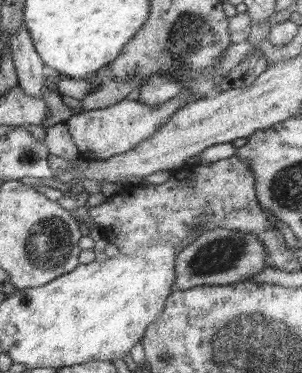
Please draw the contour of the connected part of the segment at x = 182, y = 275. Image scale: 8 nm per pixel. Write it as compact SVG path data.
M222 227L202 232L192 243L178 251L173 265L173 273L175 273L173 289L188 290L198 286L230 285L242 282L269 267L265 263L266 256L265 247L255 235Z

